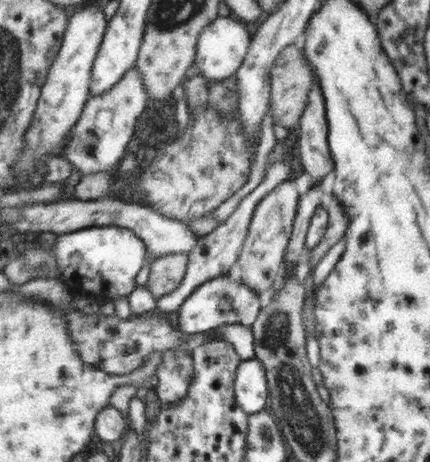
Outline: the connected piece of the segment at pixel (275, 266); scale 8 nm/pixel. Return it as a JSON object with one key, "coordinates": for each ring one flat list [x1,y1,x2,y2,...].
{"coordinates":[[293,179,283,182,257,205,249,234,239,255,238,264,242,271,240,280,259,295,267,292,269,288,273,288,276,278,281,275,287,259,297,213,300,210,300,202,301,195,297,190,297,182]]}

